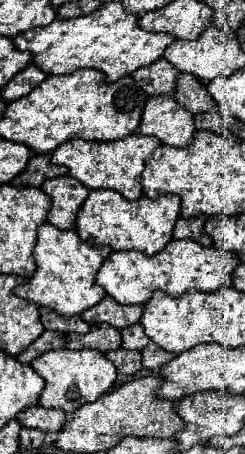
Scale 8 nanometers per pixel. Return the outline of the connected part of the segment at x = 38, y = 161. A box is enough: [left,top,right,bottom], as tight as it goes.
[19,153,67,187]

